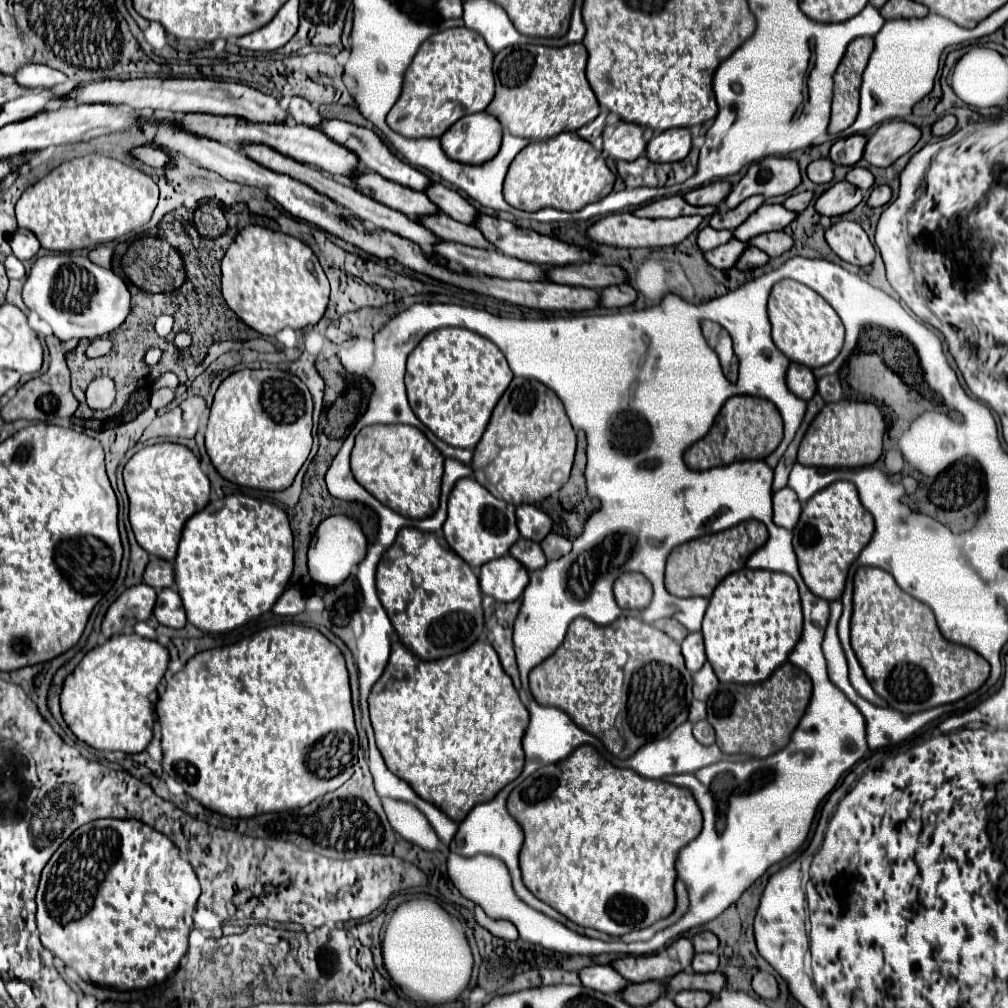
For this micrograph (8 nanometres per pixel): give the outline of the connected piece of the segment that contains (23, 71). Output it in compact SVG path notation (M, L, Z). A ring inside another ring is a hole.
M28 63L28 65L22 65L16 73L14 73L14 79L24 85L24 87L44 87L44 89L52 89L56 85L62 85L68 81L68 77L58 71L58 69L52 69L48 65L36 65L36 63Z

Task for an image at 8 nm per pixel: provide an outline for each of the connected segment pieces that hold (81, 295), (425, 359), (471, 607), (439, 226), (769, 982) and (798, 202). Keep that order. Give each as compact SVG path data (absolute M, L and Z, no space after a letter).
M82 255L38 257L22 291L28 309L36 311L52 327L60 341L96 339L114 331L130 313L130 293L126 283L110 269L94 265Z
M444 327L428 333L408 357L406 365L406 391L414 415L444 443L462 449L474 449L480 441L490 413L506 387L512 381L512 371L502 351L486 337L460 327Z
M402 527L396 537L396 543L388 549L376 569L376 587L378 597L404 647L420 659L432 661L460 653L484 635L484 615L480 607L482 593L478 577L472 573L468 563L464 563L452 549L448 549L444 537L412 531L412 527Z
M434 213L432 217L416 217L416 221L420 221L420 225L426 225L428 231L436 233L436 237L440 237L444 241L456 241L462 245L484 247L484 249L490 247L490 243L482 237L482 233L476 227L472 229L472 225L454 221L444 213Z
M758 971L752 977L752 989L762 997L762 999L776 999L778 997L778 983L770 973Z
M804 191L804 193L796 193L796 195L786 197L784 205L788 209L792 209L794 213L800 213L800 211L804 211L808 207L808 203L812 203L812 199L814 199L814 195L810 191Z

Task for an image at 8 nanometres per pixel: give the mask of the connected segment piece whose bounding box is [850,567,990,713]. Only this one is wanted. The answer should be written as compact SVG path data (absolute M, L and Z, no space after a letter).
M878 567L856 569L850 641L872 689L900 713L954 703L976 691L990 673L986 659L968 647L946 641L932 609L904 593L894 577Z

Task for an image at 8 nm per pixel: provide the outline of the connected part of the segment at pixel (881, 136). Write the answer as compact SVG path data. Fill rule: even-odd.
M886 121L868 135L864 161L874 167L888 167L908 153L920 139L920 129L906 121Z

